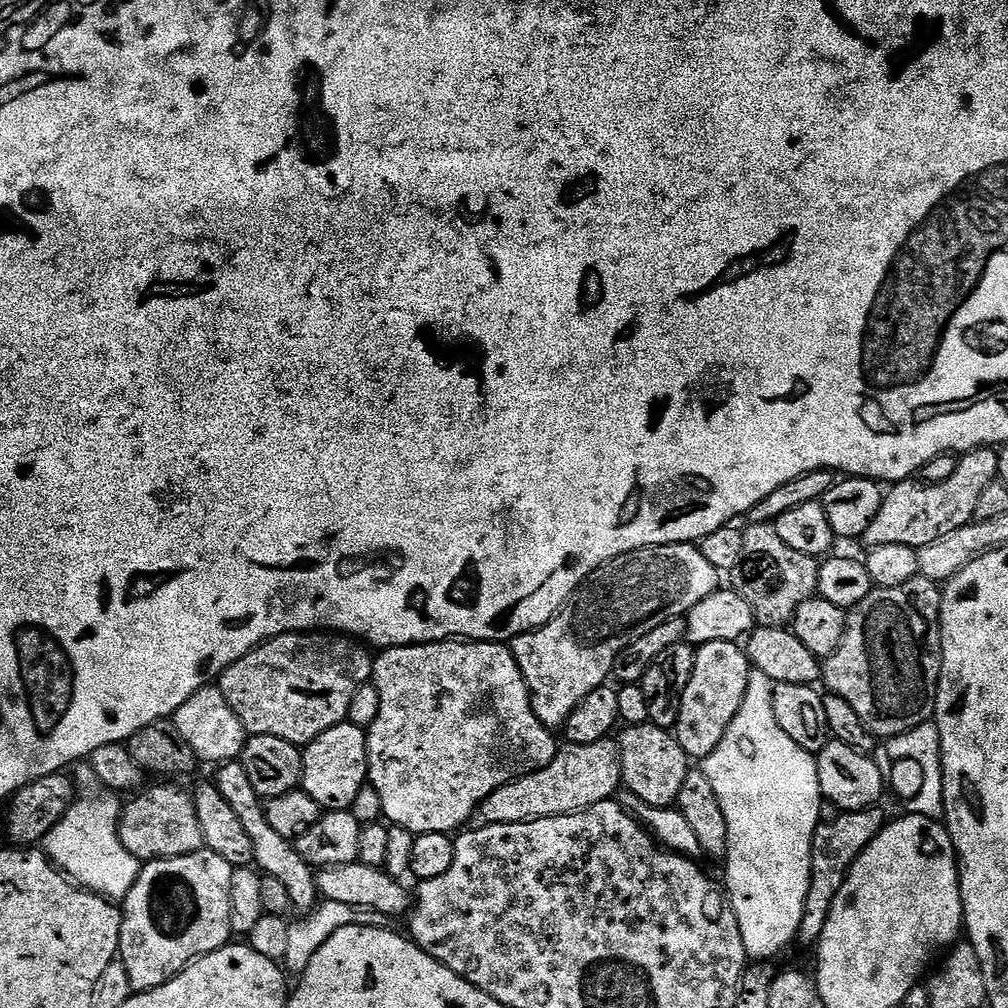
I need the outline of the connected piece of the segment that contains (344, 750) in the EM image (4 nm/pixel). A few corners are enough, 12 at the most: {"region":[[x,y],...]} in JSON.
{"region":[[347,722],[304,749],[302,790],[346,812],[368,784],[368,734]]}

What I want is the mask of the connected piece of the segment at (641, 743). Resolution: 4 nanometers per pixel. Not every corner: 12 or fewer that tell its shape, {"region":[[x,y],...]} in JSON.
{"region":[[669,729],[618,736],[623,787],[673,807],[690,757]]}

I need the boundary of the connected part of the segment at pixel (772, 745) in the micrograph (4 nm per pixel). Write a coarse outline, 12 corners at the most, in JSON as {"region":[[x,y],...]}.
{"region":[[746,698],[702,762],[728,827],[726,895],[752,962],[797,943],[818,766]]}

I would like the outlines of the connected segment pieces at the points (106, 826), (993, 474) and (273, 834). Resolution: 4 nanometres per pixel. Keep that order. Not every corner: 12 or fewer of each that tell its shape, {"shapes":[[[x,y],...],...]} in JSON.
{"shapes":[[[121,797],[73,800],[43,851],[80,887],[123,901],[141,861],[122,846]],[[999,451],[959,457],[946,482],[884,492],[862,544],[919,550],[972,523]],[[238,762],[219,765],[217,790],[234,806],[255,867],[280,879],[293,909],[318,903],[317,873],[270,826]]]}

